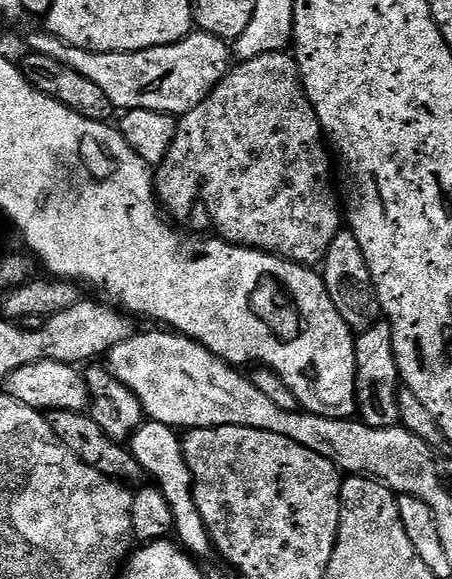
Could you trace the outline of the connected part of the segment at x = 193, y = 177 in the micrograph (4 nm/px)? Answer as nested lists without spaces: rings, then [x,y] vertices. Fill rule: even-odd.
[[[287,51],[267,52],[258,58],[239,61],[228,75],[222,78],[222,82],[214,86],[214,90],[205,100],[198,102],[194,110],[184,113],[176,120],[174,142],[170,142],[166,158],[154,172],[156,199],[161,209],[173,221],[184,220],[192,212],[192,203],[204,192],[204,204],[212,215],[212,224],[220,231],[217,233],[229,244],[239,244],[241,248],[254,248],[257,252],[271,252],[273,256],[291,260],[293,264],[316,266],[323,261],[324,255],[330,250],[330,242],[334,242],[334,238],[342,231],[342,204],[334,187],[334,164],[333,161],[332,164],[328,161],[327,151],[329,152],[329,149],[326,147],[324,129],[321,128],[318,114],[313,110],[308,95],[304,92],[304,81],[300,79],[300,68],[295,59]]]

